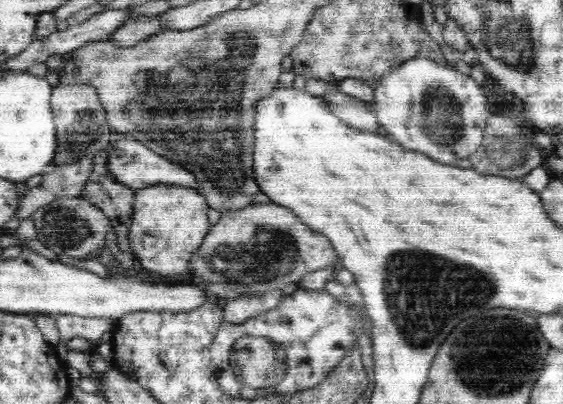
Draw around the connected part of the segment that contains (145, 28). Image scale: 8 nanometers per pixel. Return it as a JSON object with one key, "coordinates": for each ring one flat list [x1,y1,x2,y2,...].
{"coordinates":[[157,16,140,17,124,23,116,34,110,34,110,41,120,47,132,47,150,36,160,34,163,30,165,26]]}

